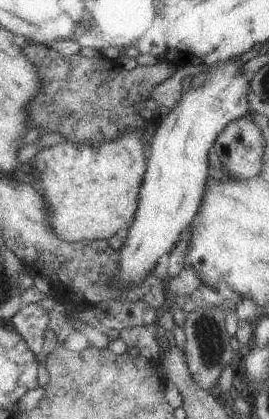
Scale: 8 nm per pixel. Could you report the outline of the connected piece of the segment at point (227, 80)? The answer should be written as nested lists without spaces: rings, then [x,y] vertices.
[[[239,59],[219,60],[215,67],[199,74],[203,84],[182,91],[173,108],[155,124],[146,170],[139,186],[137,210],[127,230],[127,238],[118,250],[119,272],[114,276],[114,286],[125,289],[131,284],[141,284],[154,270],[157,260],[170,253],[195,219],[206,188],[209,149],[231,120],[248,116],[246,94],[249,80],[242,72],[243,64],[234,64]]]

